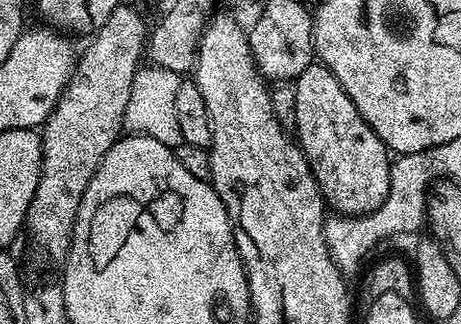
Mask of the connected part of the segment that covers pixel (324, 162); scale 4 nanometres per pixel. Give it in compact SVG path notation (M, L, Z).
M323 64L307 66L294 80L296 87L296 128L295 137L298 139L304 155L308 158L310 168L324 193L325 203L332 206L337 215L362 215L374 212L386 200L390 188L390 172L392 163L390 151L370 128L366 120L354 108L350 96L338 84L334 72L330 72Z

